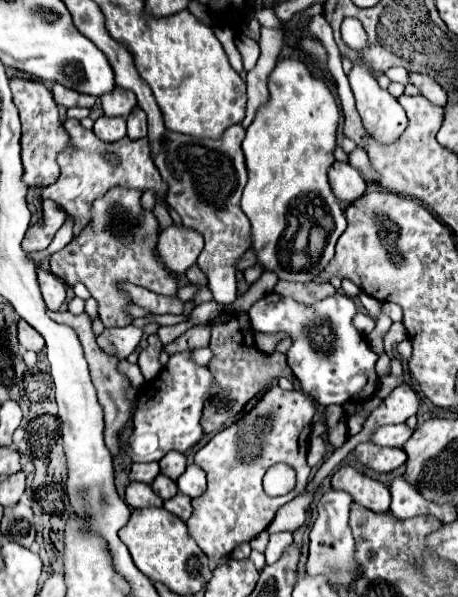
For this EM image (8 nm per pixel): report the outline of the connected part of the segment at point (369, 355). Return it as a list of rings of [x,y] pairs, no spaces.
[[[271,292],[249,308],[251,326],[257,332],[285,332],[291,338],[293,344],[287,352],[287,364],[301,382],[301,388],[323,406],[365,402],[379,386],[379,378],[375,374],[377,354],[369,348],[365,336],[353,328],[355,314],[355,302],[343,292],[335,292],[311,306]]]

